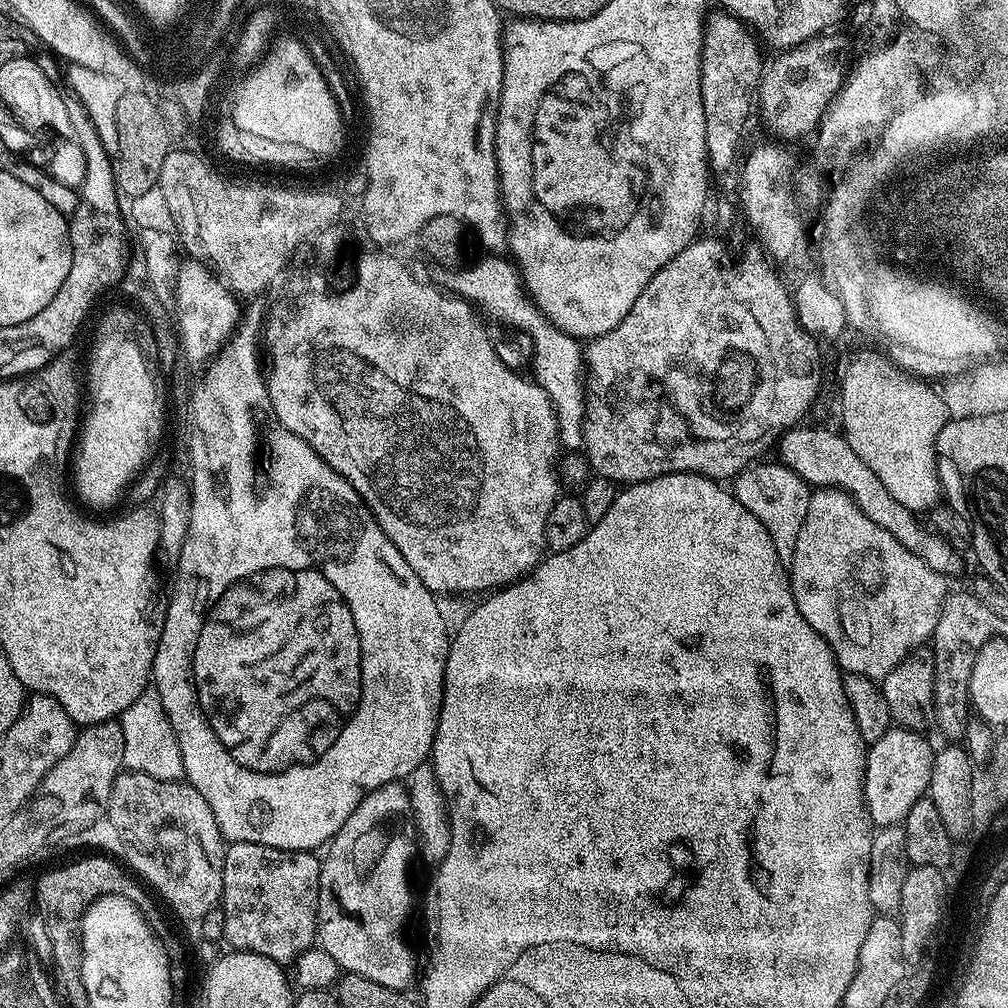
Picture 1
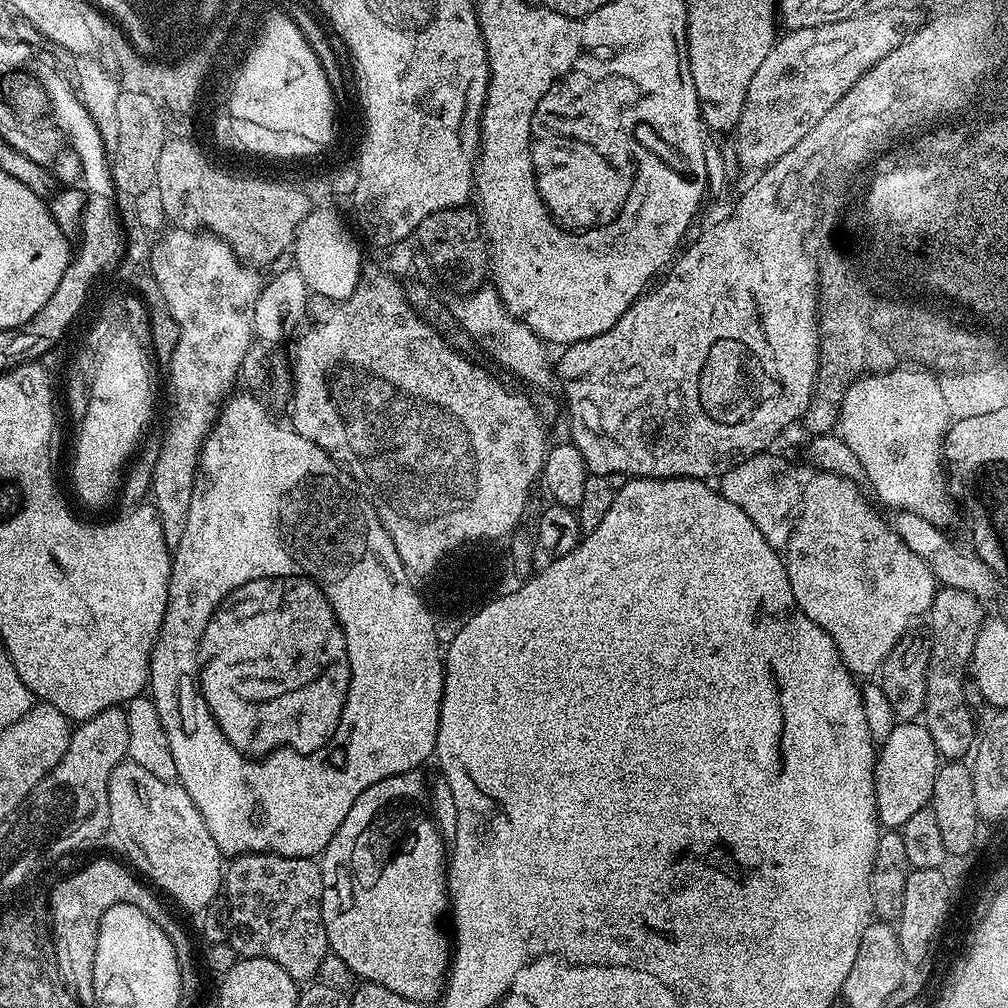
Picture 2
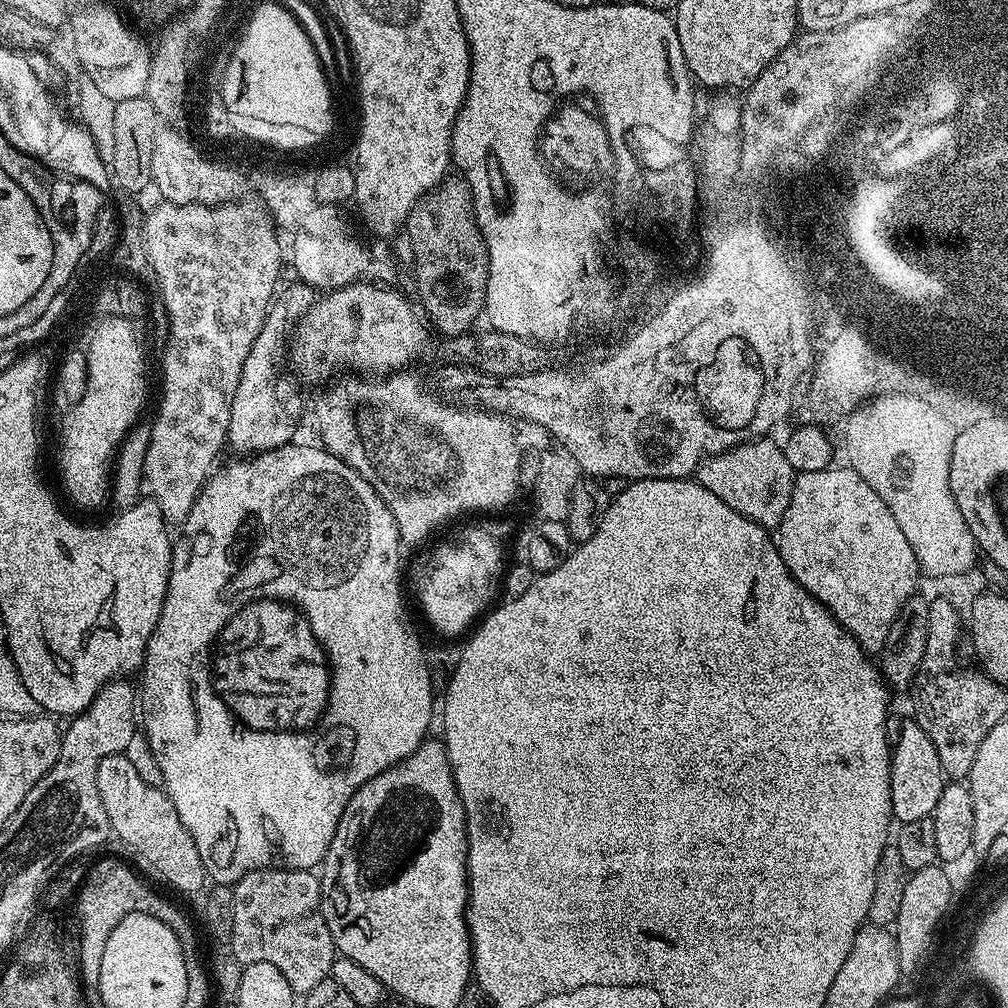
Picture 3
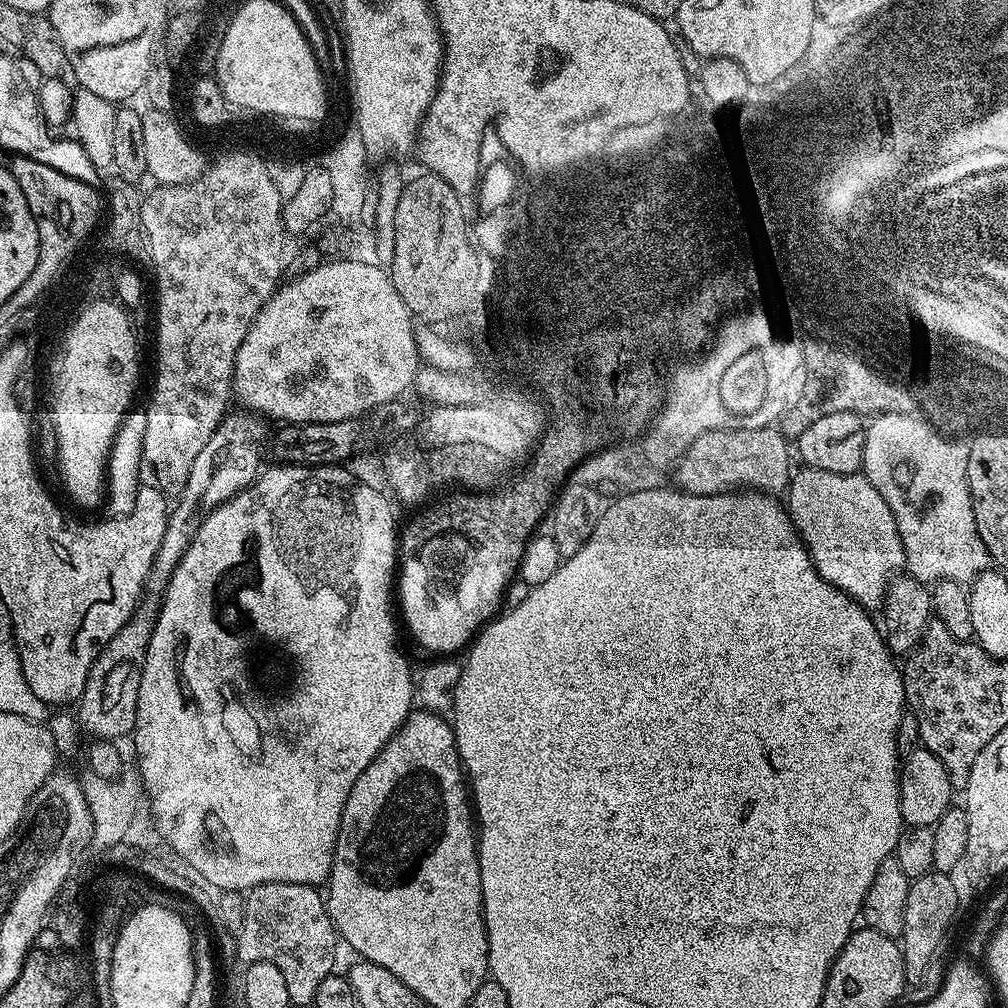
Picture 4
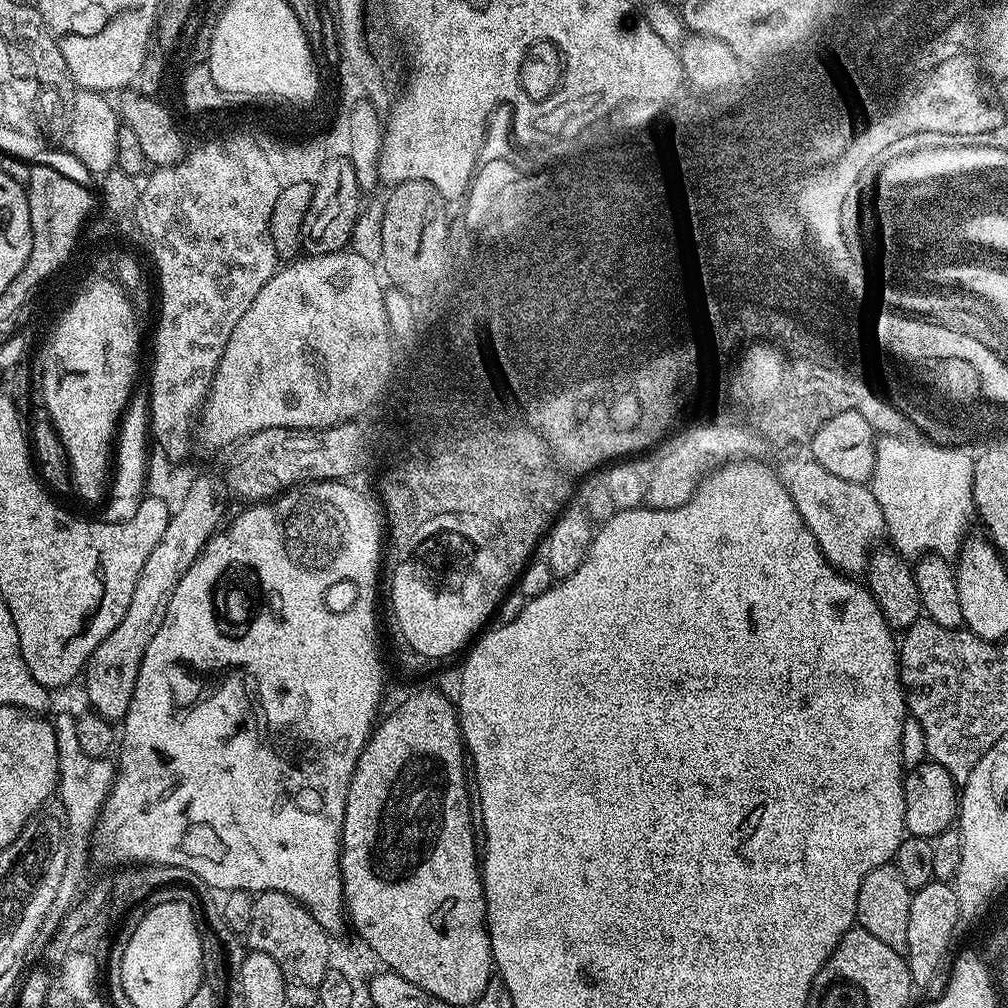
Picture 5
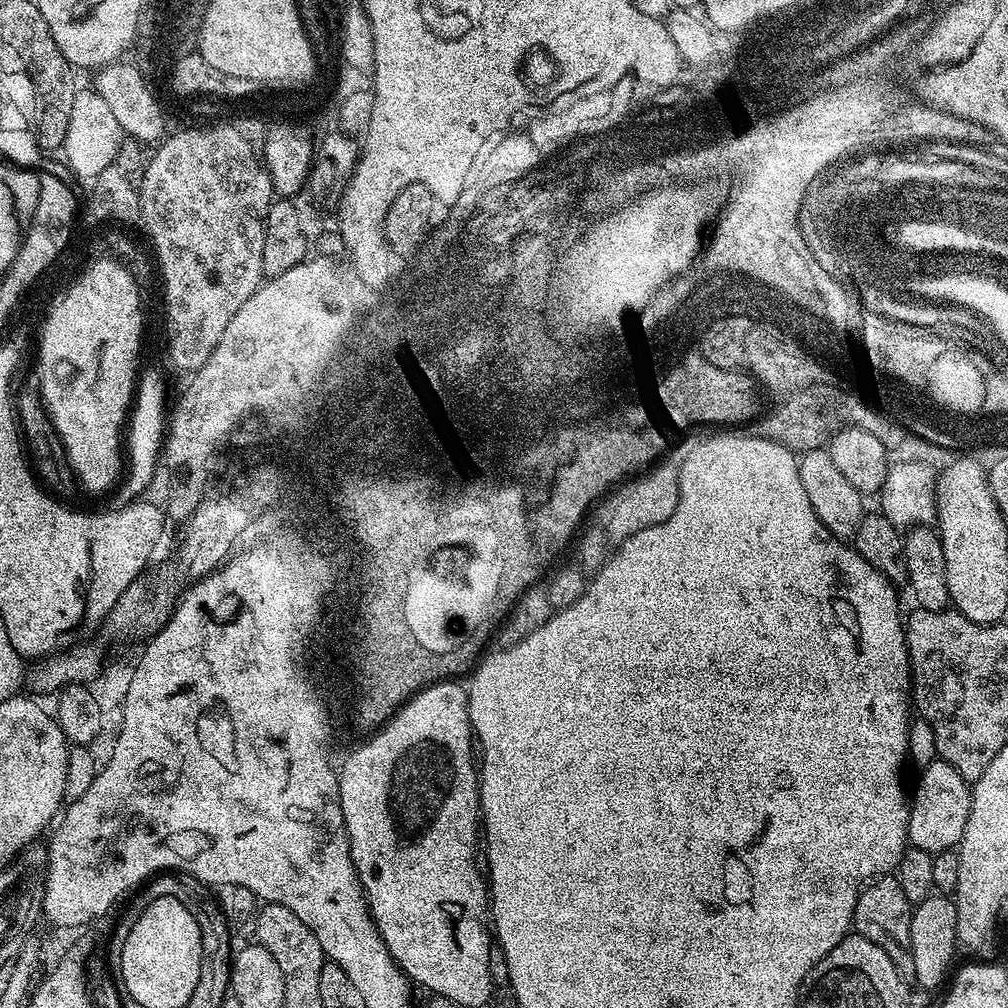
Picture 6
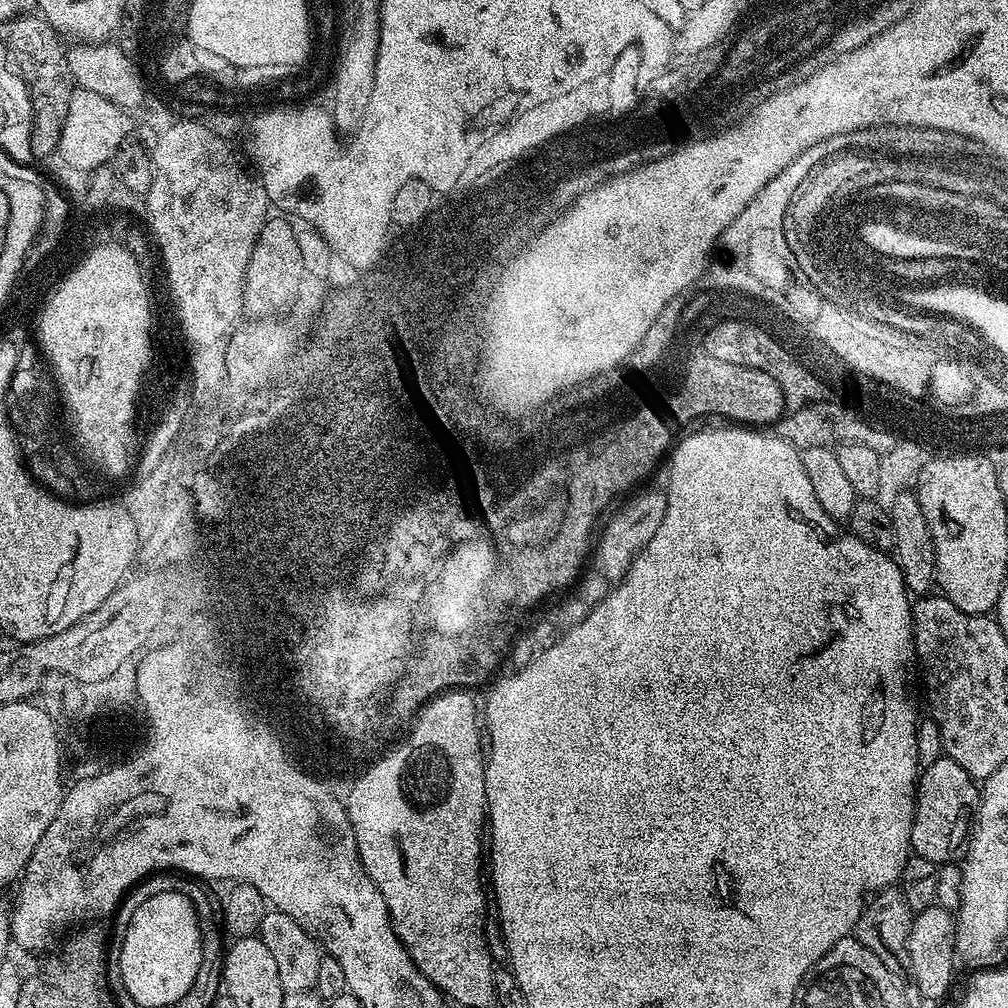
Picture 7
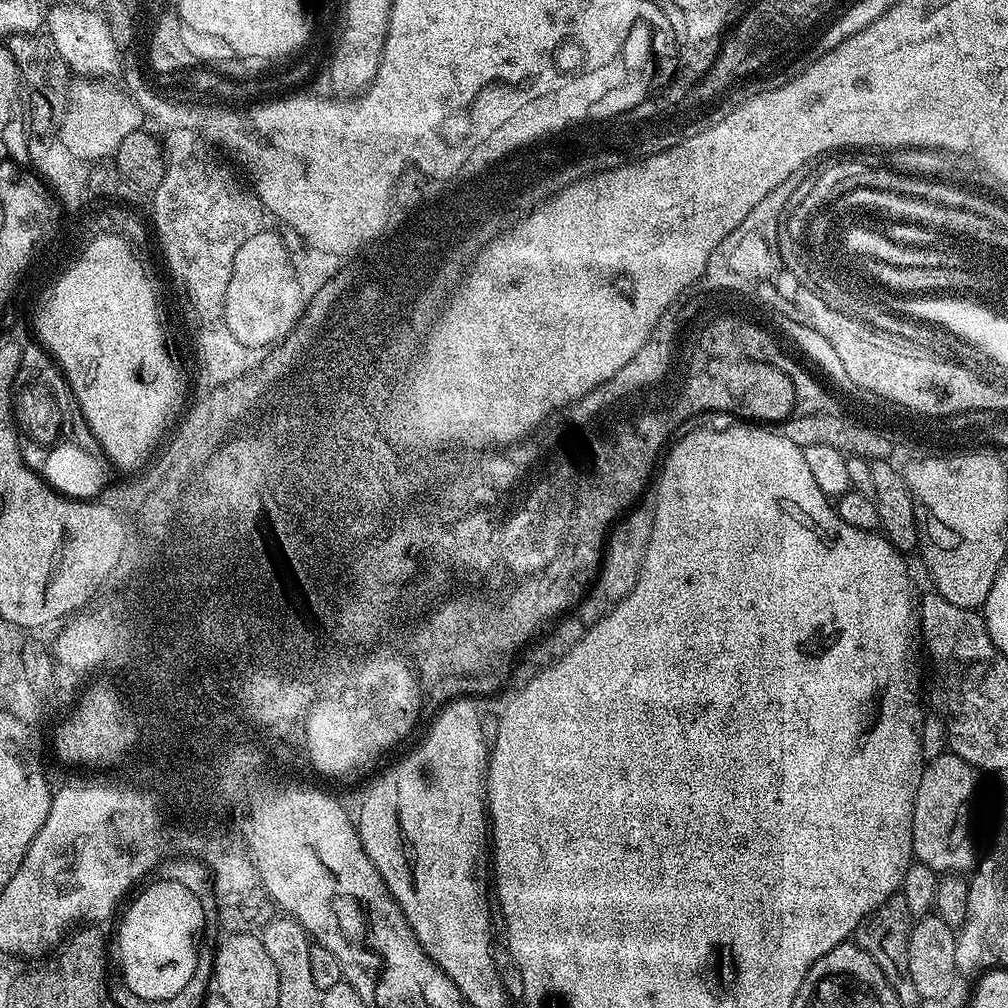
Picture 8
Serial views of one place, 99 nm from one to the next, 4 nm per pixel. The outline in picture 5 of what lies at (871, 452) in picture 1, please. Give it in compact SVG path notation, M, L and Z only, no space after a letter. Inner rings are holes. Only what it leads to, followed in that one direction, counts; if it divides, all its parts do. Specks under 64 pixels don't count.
M881 435L876 441L876 461L870 487L882 510L884 530L891 547L905 558L919 558L929 554L945 558L959 557L960 549L969 535L968 523L974 520L972 503L973 460L928 447L911 444L902 436Z

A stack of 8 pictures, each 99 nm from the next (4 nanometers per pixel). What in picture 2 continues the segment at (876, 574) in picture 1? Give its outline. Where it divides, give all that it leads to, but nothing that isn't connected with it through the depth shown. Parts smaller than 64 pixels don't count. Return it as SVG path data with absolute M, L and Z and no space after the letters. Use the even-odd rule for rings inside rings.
M817 471L816 476L803 481L804 500L800 504L800 517L796 519L794 534L786 549L786 567L794 602L838 646L842 662L852 675L863 678L879 673L884 659L898 646L898 642L913 627L919 616L927 617L938 585L930 566L898 538L887 519L876 513L876 508L860 493L861 485L833 472Z

